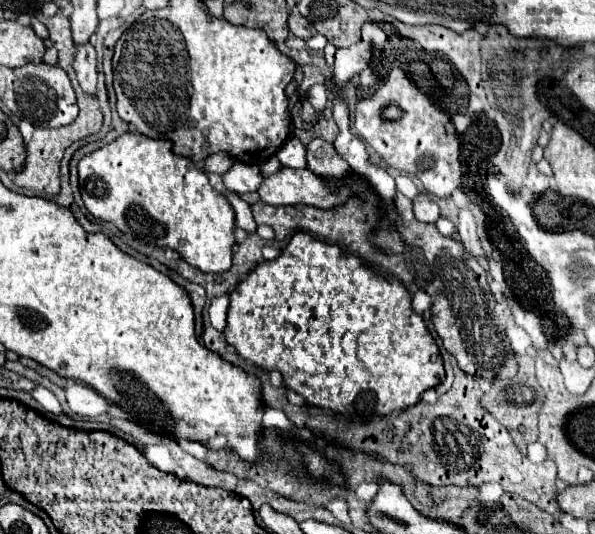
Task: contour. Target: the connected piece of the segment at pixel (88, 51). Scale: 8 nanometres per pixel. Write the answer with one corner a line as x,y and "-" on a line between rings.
92,43
78,45
76,57
74,57
74,71
76,71
80,87
86,93
94,95
96,91
96,51

